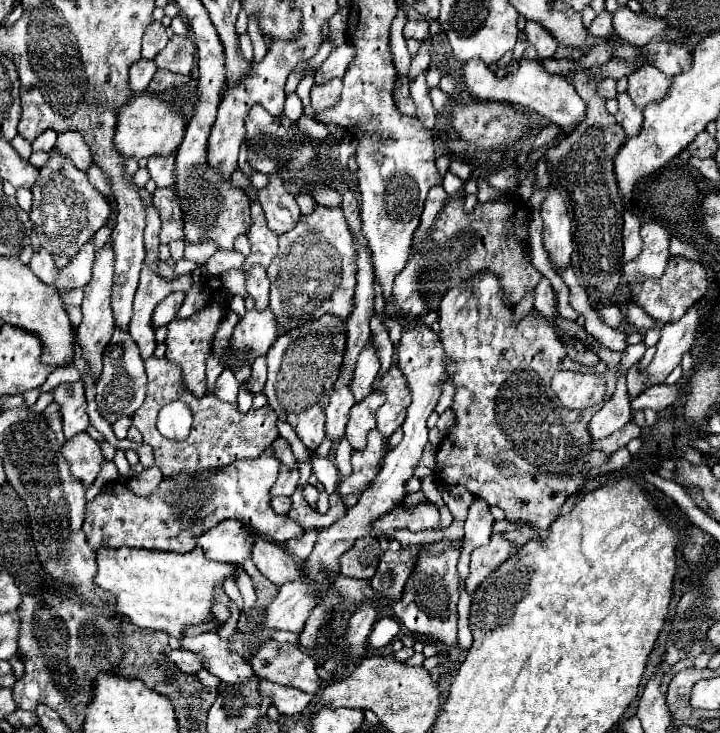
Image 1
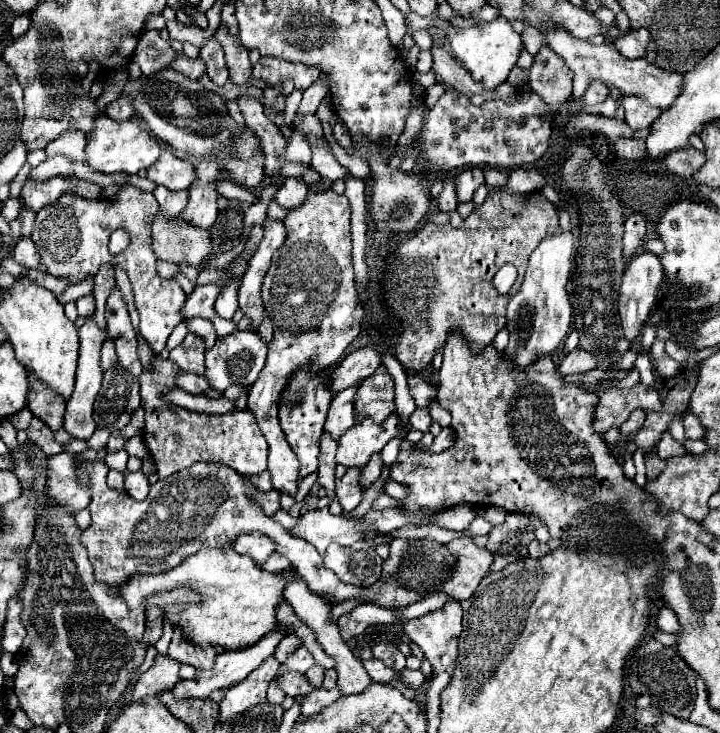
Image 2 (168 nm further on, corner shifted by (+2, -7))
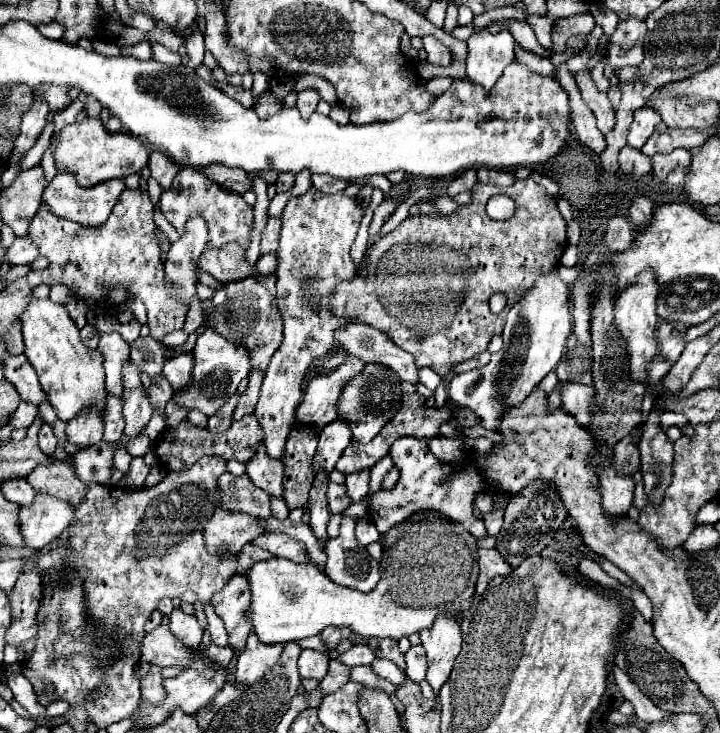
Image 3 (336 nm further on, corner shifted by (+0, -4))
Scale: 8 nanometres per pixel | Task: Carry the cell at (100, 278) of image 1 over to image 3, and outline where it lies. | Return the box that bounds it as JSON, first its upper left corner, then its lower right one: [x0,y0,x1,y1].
[67,409,103,449]

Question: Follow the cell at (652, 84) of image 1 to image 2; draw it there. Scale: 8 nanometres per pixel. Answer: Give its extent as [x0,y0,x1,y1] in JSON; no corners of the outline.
[623,96,661,130]

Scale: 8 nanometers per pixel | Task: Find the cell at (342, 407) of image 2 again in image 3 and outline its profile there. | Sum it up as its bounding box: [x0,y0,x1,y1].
[315,417,351,473]

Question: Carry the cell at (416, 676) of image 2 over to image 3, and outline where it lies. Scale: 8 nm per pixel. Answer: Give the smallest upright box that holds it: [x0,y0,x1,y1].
[371,659,407,687]

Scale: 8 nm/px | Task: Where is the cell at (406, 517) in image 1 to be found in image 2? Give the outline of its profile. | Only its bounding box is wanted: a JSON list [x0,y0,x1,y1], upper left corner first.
[291,508,391,556]

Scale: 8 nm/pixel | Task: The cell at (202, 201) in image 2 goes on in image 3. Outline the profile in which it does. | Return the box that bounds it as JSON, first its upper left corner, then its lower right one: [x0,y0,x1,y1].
[165,215,209,305]

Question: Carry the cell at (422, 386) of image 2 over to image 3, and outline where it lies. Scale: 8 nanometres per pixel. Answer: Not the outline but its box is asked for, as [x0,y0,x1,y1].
[335,323,419,385]

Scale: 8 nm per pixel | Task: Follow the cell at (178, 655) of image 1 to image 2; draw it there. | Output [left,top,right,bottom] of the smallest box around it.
[131,656,181,704]

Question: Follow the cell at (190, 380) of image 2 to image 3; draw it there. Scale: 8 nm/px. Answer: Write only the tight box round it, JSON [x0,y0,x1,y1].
[163,353,193,393]

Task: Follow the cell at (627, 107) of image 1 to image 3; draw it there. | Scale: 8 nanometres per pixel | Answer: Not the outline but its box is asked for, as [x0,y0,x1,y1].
[619,145,651,175]

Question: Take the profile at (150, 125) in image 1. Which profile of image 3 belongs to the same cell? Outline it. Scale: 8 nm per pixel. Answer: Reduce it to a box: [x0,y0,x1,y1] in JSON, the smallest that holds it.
[55,117,149,187]

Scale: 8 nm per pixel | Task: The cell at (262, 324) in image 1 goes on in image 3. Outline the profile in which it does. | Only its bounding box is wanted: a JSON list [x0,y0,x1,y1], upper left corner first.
[177,327,251,417]

